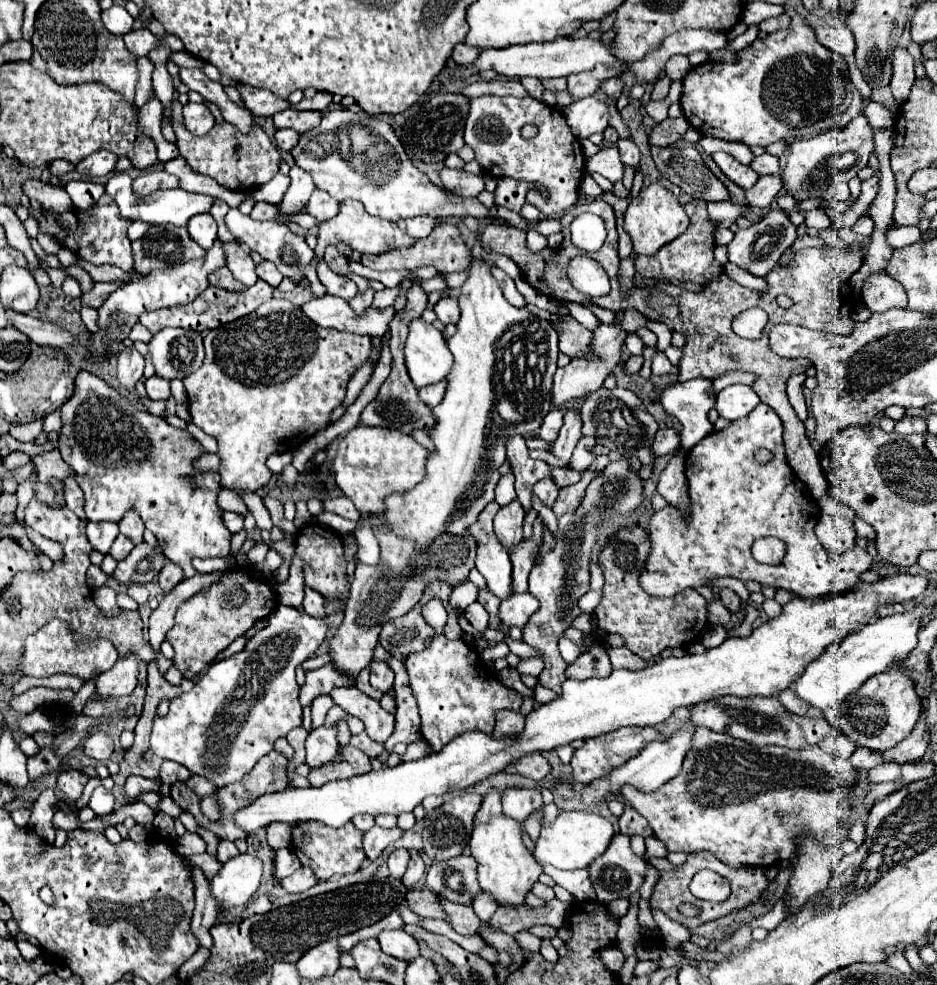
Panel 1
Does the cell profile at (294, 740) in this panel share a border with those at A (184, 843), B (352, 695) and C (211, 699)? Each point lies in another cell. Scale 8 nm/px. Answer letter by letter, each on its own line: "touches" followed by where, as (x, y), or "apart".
A: apart
B: apart
C: touches (292, 729)

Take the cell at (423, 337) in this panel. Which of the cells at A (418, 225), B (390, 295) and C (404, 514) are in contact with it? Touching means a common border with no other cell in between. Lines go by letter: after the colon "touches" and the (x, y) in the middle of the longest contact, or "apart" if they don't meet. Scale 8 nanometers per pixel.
A: apart
B: apart
C: touches (452, 357)

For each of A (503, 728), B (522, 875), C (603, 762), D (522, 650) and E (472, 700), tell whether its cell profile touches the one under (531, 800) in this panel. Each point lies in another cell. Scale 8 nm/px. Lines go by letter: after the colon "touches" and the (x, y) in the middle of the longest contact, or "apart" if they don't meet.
A: apart
B: touches (512, 818)
C: apart
D: apart
E: apart

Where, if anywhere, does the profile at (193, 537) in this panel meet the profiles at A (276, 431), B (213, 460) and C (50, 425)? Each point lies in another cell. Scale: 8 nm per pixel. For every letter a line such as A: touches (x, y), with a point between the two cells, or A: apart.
A: touches (219, 478)
B: touches (199, 468)
C: touches (60, 420)

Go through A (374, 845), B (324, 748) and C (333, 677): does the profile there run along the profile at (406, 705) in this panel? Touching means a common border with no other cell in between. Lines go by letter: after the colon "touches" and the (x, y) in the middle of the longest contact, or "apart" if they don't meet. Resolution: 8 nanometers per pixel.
A: apart
B: apart
C: apart

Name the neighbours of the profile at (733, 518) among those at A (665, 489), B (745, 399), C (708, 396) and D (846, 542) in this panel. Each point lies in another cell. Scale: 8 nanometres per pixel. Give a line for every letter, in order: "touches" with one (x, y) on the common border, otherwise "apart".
A: touches (687, 489)
B: touches (748, 413)
C: touches (700, 440)
D: touches (824, 546)

